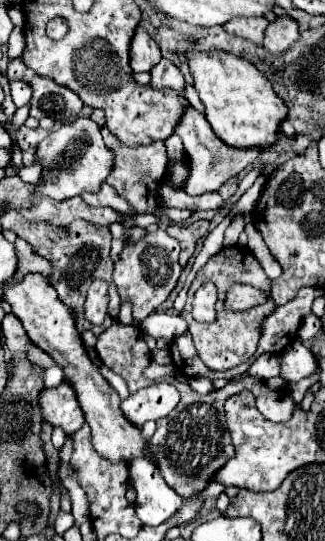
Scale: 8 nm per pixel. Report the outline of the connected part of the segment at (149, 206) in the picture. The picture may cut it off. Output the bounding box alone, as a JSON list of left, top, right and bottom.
[103,130,169,214]

